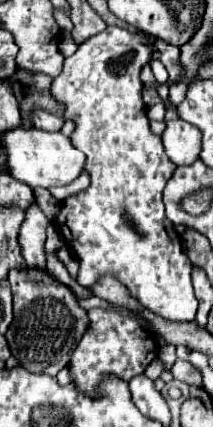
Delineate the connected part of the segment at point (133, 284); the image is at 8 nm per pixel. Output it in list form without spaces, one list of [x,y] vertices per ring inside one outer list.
[[[107,27],[83,41],[79,49],[65,59],[61,75],[53,79],[51,93],[57,101],[63,101],[67,105],[65,119],[73,119],[77,123],[71,141],[79,151],[85,153],[85,171],[91,173],[91,185],[87,187],[87,191],[67,197],[61,203],[61,211],[55,223],[63,239],[79,259],[79,285],[93,287],[93,283],[97,283],[101,277],[113,275],[129,289],[129,295],[141,301],[141,305],[145,305],[145,309],[149,309],[151,313],[157,313],[159,317],[171,321],[193,321],[197,311],[197,297],[191,285],[193,265],[183,253],[179,233],[165,217],[161,199],[163,189],[177,165],[165,155],[161,136],[151,133],[147,111],[141,101],[143,83],[139,81],[139,71],[151,59],[151,55],[153,49],[147,45],[143,35],[129,33],[121,27]]]

